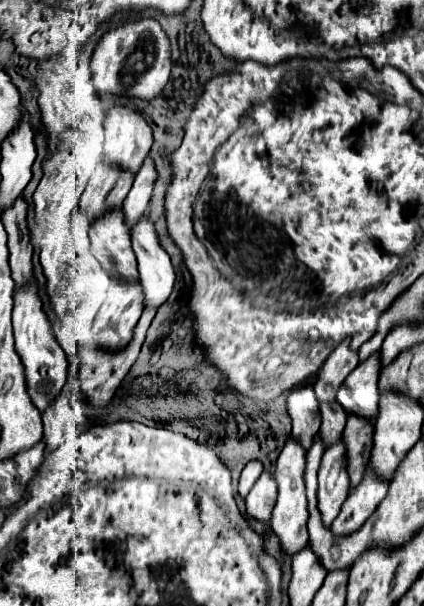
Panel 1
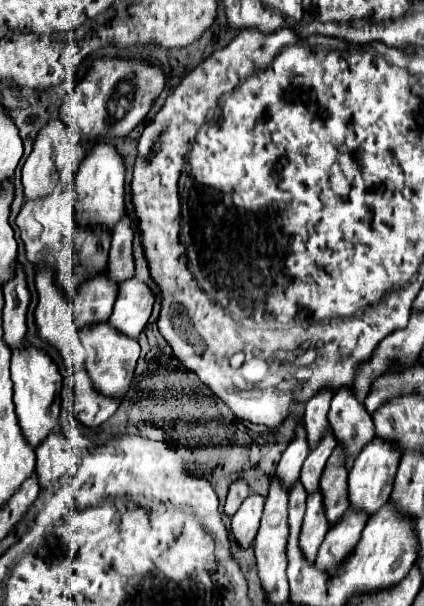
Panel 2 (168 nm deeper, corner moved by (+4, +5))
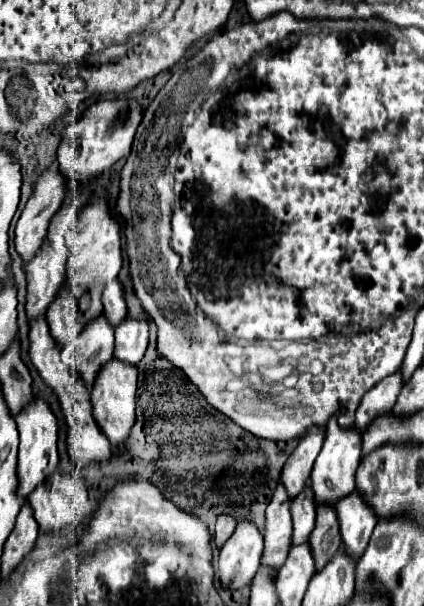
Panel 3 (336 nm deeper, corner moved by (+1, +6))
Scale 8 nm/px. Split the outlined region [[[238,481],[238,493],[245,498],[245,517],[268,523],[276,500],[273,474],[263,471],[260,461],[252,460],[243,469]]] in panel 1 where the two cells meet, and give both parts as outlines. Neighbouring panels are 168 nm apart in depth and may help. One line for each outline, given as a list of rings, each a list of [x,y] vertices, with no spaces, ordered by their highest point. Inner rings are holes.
[[[252,460],[243,469],[238,481],[238,493],[240,497],[246,498],[251,491],[252,486],[256,484],[260,474],[263,472],[263,466],[260,461]]]
[[[263,471],[245,500],[245,517],[268,523],[276,500],[276,486],[273,474]]]

